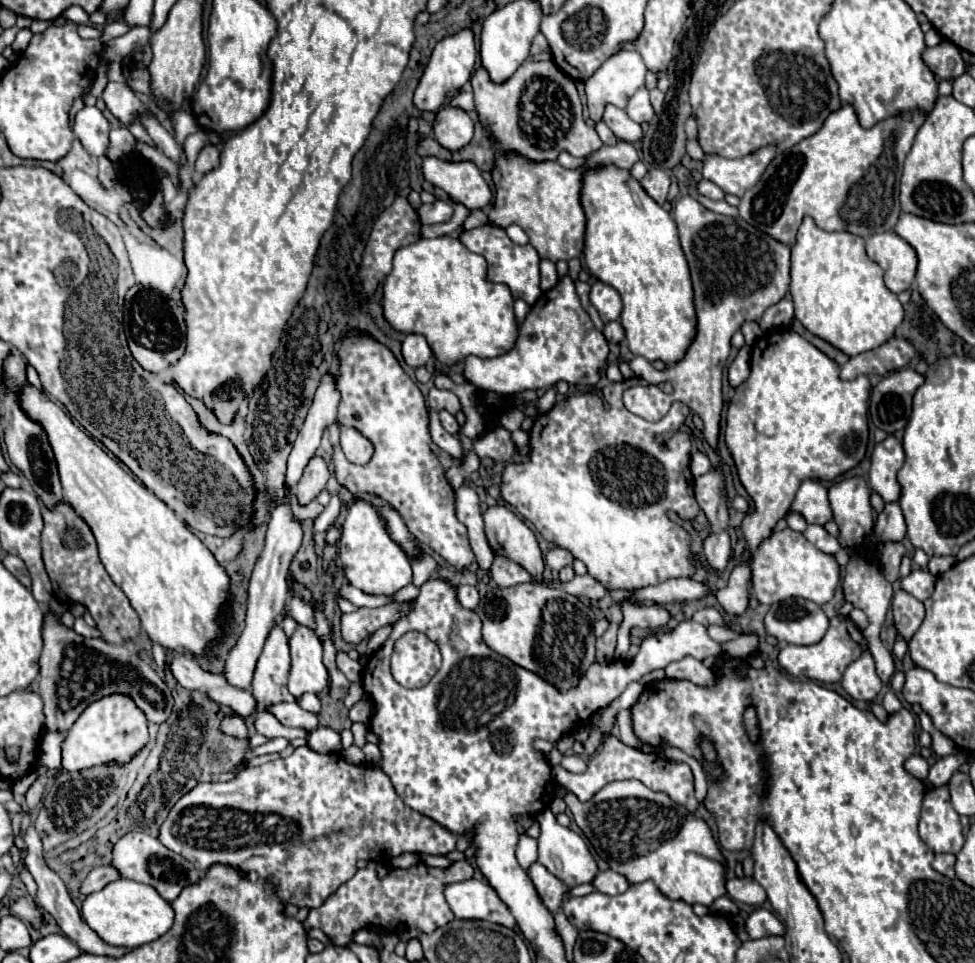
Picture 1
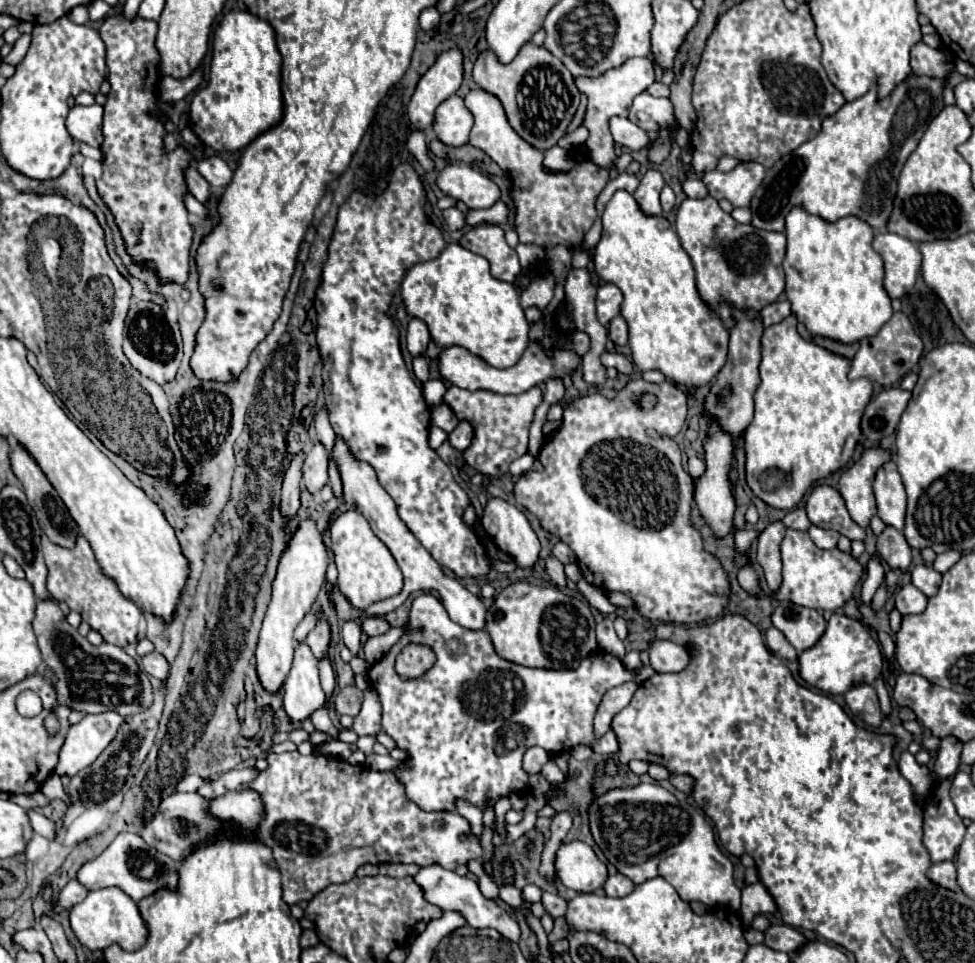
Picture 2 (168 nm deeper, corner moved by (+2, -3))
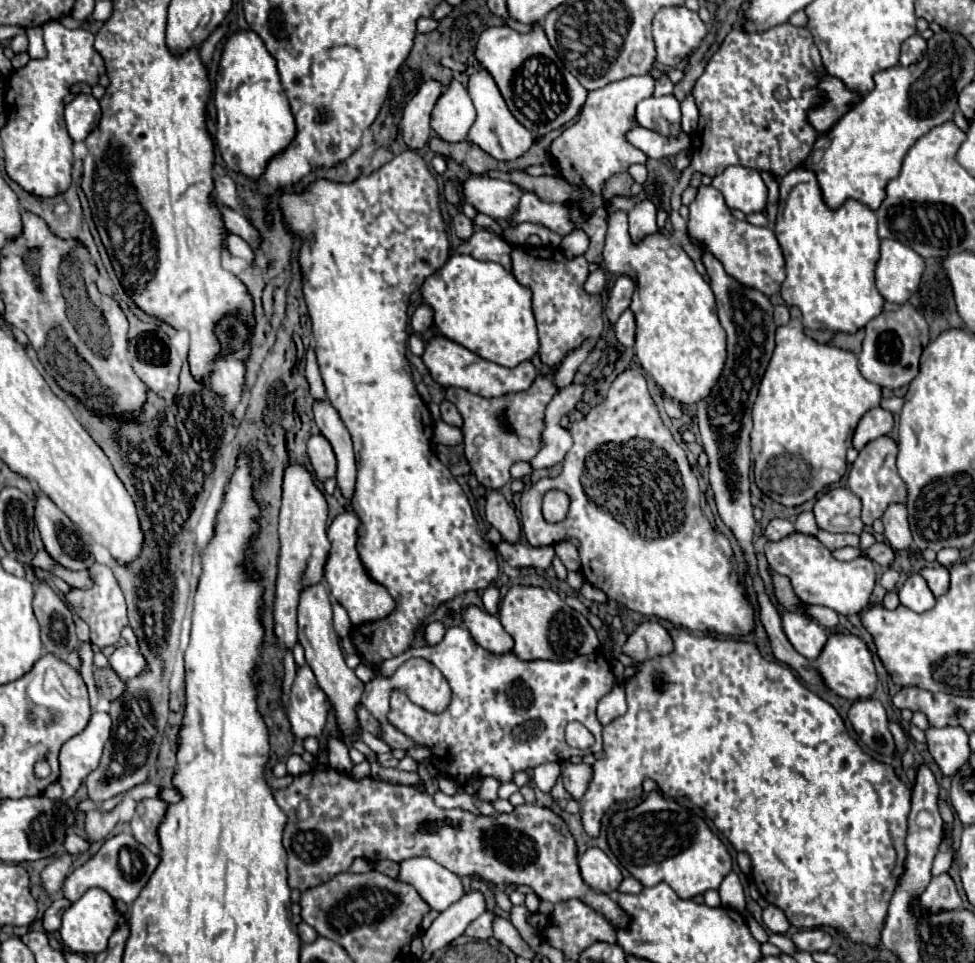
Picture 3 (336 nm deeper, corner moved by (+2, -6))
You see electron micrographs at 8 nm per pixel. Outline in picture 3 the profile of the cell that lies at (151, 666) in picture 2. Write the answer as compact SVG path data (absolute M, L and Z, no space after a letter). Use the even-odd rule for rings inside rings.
M120 646L110 656L110 666L120 674L120 678L134 678L146 672L146 658L132 646Z

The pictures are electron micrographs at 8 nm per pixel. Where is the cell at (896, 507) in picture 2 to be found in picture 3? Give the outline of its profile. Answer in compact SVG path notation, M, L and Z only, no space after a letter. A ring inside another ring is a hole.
M894 502L884 510L882 524L884 524L884 536L888 538L888 542L894 550L910 548L912 534L910 534L910 528L908 528L906 506L902 502Z

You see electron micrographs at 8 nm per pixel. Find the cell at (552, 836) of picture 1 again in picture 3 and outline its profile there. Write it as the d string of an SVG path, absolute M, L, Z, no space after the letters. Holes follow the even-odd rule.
M588 848L578 856L578 866L582 880L596 892L612 894L622 880L620 870L612 864L612 860L600 848Z

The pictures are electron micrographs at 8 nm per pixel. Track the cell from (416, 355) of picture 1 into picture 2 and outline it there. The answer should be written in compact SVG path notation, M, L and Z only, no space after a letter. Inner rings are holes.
M414 317L408 325L408 335L406 335L406 341L408 341L408 351L416 357L416 355L422 355L426 351L426 345L430 341L430 333L428 333L428 327L422 319Z

